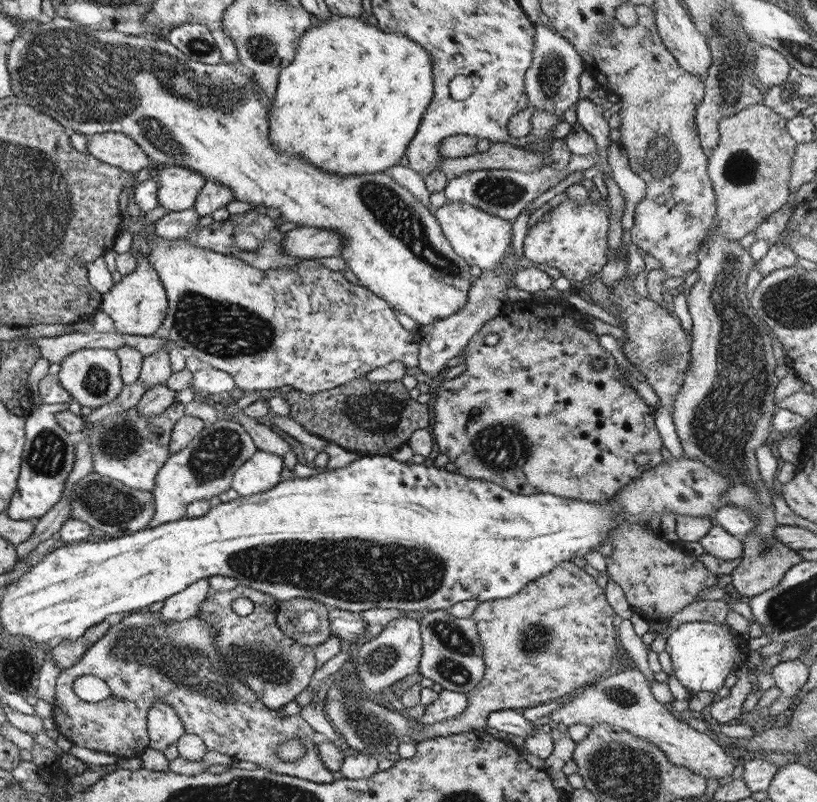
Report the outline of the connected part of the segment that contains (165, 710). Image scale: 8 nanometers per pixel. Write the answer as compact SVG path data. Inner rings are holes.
M156 699L147 712L147 732L149 746L162 751L170 744L177 744L185 729L175 708L162 699Z

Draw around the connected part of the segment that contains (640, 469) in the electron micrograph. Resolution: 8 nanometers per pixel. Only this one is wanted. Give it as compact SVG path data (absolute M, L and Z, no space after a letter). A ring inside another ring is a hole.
M534 298L532 304L530 302L522 302L511 301L510 299L505 300L504 306L500 307L500 312L497 314L496 318L490 319L488 322L482 325L482 328L468 341L466 347L464 347L463 354L466 356L464 360L464 364L466 365L466 370L464 370L463 374L460 374L457 378L453 380L445 380L438 388L438 396L436 396L436 400L434 400L434 438L436 439L436 444L439 446L440 454L446 454L449 456L450 462L454 462L457 466L456 472L466 476L466 477L474 477L474 479L484 479L484 481L490 481L499 485L502 485L506 489L521 494L521 495L533 495L536 493L544 493L551 494L562 497L571 497L574 500L582 500L582 502L592 502L592 504L598 504L598 506L606 506L608 502L612 502L612 496L616 496L618 492L622 490L624 487L628 487L628 484L632 483L633 480L636 480L644 474L644 472L648 472L652 466L658 466L660 462L664 461L664 458L660 454L660 449L662 448L662 439L660 433L658 432L657 426L655 425L655 414L652 411L652 407L646 404L646 402L642 399L640 394L632 387L630 380L622 374L620 369L618 369L618 363L614 360L612 354L606 351L599 343L598 343L598 335L592 333L592 331L586 329L584 327L585 322L584 313L580 313L579 311L575 311L572 307L566 306L562 304L558 304L557 302L552 301L540 301L538 298ZM487 334L499 334L498 343L495 344L494 347L490 347L484 344L484 336ZM594 358L601 358L605 361L604 368L594 369L592 361ZM639 452L645 452L650 457L650 462L645 465L639 465L635 462L635 455Z

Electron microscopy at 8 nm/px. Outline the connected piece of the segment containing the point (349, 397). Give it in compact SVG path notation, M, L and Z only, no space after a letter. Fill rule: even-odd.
M359 377L329 391L310 395L293 389L282 397L290 405L289 416L308 432L356 453L390 456L414 431L430 426L430 408L411 399L401 380L374 384Z

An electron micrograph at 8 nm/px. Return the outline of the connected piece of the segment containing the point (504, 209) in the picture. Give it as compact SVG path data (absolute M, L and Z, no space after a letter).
M595 151L588 155L572 154L570 163L564 170L554 170L550 166L545 166L539 172L532 172L531 174L512 170L468 172L448 182L444 192L447 202L466 202L466 204L472 204L478 210L484 210L484 212L492 214L492 216L514 222L520 216L520 212L528 207L531 204L530 202L533 202L540 194L544 194L546 190L556 186L569 174L592 169L592 167L596 167L600 175L613 178L612 168L609 168L606 156Z

